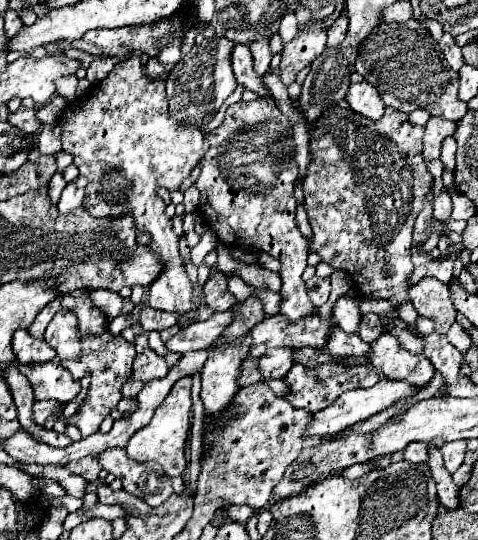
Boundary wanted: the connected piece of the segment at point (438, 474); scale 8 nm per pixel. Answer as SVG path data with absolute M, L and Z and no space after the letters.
M429 443L429 461L427 461L431 475L437 483L437 493L439 493L439 501L447 511L453 511L459 507L459 487L453 483L451 475L445 471L443 467L443 459L441 459L441 451L437 451L433 447L433 443Z

